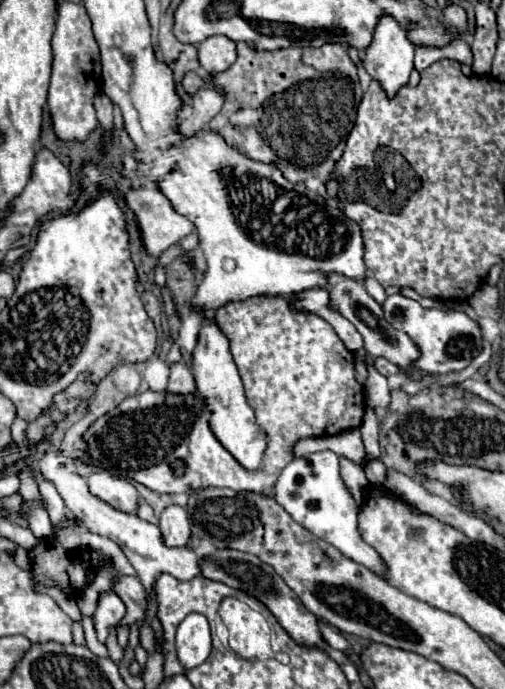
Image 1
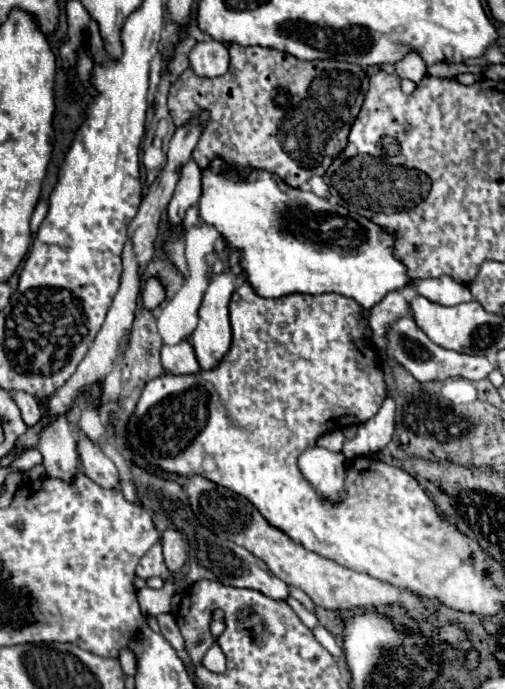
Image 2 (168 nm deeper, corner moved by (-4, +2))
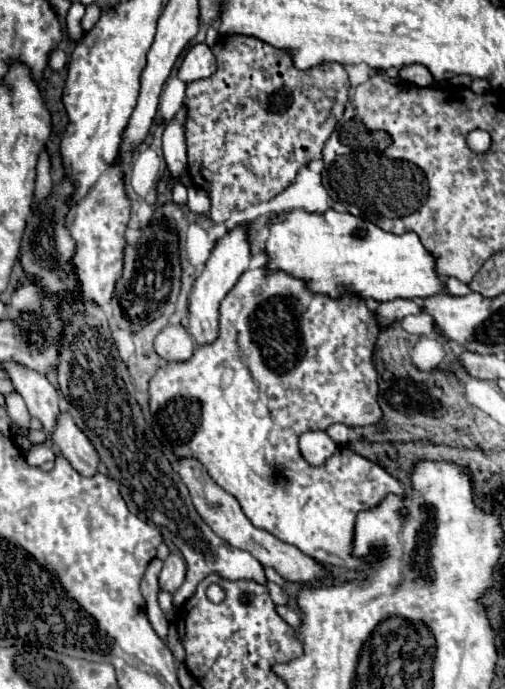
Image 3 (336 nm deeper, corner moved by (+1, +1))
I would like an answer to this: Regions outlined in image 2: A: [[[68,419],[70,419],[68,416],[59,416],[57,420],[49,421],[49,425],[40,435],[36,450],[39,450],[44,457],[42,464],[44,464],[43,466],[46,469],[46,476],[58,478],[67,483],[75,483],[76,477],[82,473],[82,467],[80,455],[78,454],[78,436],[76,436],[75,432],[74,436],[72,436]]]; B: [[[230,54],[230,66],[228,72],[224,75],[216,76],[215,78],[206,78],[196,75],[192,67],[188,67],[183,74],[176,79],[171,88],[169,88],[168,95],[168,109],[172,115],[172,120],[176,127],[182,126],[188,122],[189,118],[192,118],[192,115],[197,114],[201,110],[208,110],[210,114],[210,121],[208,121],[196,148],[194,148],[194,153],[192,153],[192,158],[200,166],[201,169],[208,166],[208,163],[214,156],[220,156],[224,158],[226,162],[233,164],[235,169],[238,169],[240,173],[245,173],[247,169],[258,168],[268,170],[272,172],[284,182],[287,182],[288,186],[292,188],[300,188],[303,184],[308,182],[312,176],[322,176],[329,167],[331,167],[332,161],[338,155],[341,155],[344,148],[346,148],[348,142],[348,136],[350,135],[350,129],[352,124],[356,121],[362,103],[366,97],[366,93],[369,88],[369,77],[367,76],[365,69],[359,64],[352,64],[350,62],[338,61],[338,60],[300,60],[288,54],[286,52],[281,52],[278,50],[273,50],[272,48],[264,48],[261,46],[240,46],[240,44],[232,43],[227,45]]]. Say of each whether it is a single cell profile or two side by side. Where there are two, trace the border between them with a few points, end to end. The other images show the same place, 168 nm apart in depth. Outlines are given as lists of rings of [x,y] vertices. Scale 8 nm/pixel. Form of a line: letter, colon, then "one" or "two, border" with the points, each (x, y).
A: one
B: one

